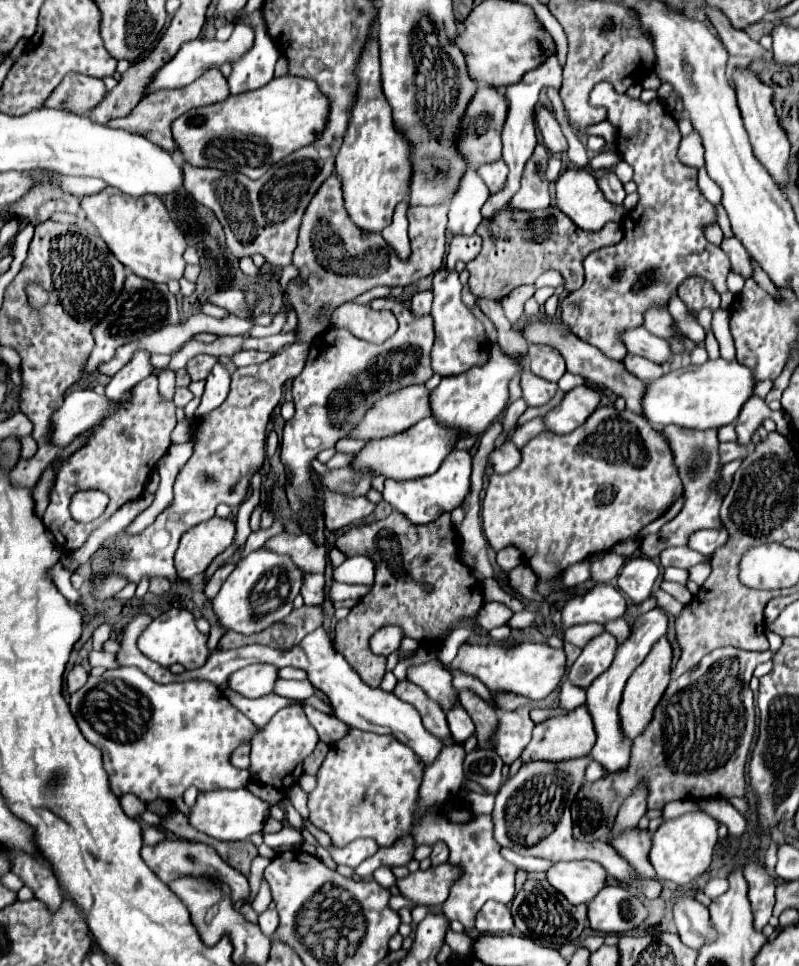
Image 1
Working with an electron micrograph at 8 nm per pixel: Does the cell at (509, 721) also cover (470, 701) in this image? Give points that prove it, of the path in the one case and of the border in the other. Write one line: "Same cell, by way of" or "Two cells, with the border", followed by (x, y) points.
Two cells, with the border (494, 749), (493, 733), (496, 733), (496, 728), (499, 724), (499, 716), (497, 715), (498, 711)

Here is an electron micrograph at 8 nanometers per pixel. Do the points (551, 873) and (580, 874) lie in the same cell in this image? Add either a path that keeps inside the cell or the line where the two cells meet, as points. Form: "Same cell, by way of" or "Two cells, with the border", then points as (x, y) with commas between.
Same cell, by way of (566, 878)

